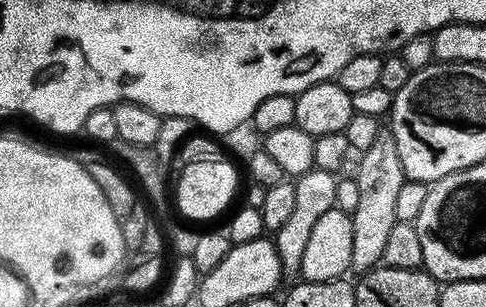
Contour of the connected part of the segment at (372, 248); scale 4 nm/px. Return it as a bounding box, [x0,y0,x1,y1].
[351,133,407,273]

